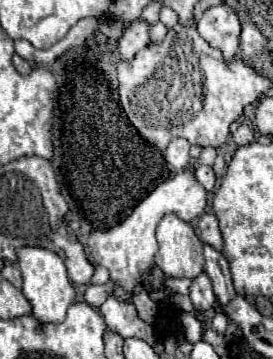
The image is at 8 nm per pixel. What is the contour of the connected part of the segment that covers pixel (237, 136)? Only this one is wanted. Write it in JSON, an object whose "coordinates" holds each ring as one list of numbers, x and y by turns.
{"coordinates":[[241,124,241,126,233,132,233,140,235,140,237,144,249,144,251,140,255,140,255,138,253,138,253,130,251,130,247,124]]}

